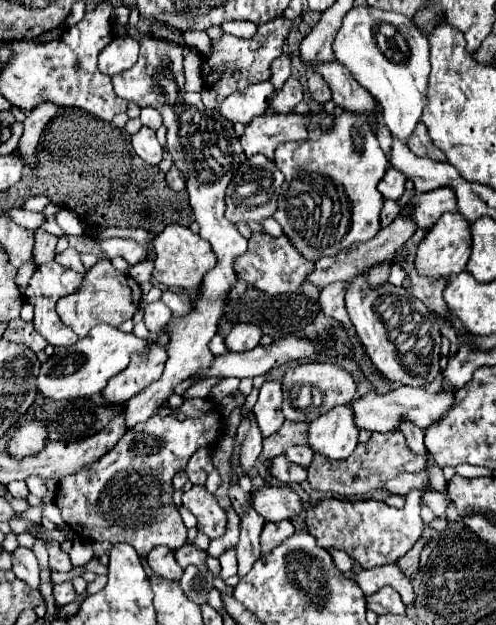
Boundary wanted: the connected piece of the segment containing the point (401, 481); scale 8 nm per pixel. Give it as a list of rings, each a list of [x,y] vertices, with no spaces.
[[[423,469],[421,473],[403,473],[385,483],[385,491],[397,493],[397,495],[407,495],[407,491],[411,491],[411,489],[431,489],[427,469]]]

